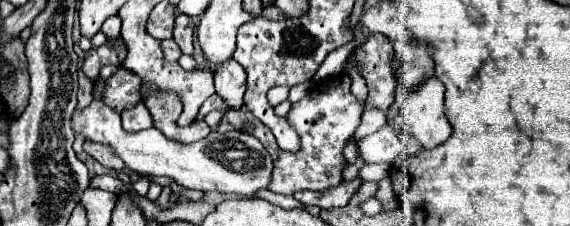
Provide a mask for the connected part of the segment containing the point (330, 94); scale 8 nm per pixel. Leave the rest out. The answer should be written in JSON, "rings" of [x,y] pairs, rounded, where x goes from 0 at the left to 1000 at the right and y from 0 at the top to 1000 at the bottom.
{"rings":[[[586,336],[575,363],[554,372],[526,451],[512,460],[502,531],[526,602],[526,664],[505,673],[488,664],[488,708],[481,717],[474,841],[488,858],[519,858],[526,841],[579,841],[604,796],[607,619],[625,584],[635,522],[635,478],[614,407],[611,336]]]}

